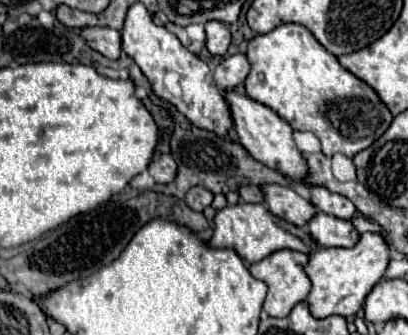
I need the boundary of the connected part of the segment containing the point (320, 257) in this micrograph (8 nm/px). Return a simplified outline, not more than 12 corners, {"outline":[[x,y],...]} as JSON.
{"outline":[[388,243],[316,249],[304,267],[312,317],[356,315],[384,277]]}

